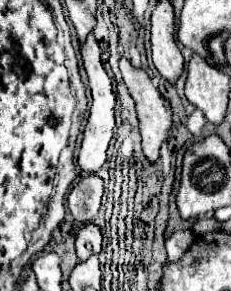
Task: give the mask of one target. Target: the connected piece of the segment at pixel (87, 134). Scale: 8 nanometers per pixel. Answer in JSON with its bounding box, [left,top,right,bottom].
[77,36,115,174]

